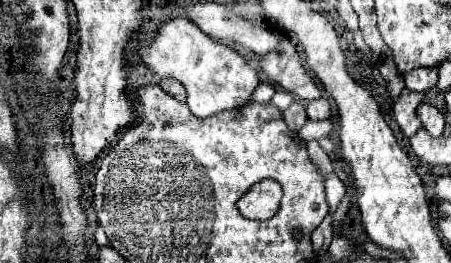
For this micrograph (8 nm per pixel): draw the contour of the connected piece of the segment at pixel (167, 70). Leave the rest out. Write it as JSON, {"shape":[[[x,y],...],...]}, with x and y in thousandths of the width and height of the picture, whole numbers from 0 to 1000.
{"shape":[[[386,68],[364,84],[346,114],[341,152],[333,160],[306,144],[302,198],[315,213],[324,251],[355,297],[390,297],[412,335],[412,395],[439,449],[461,449],[479,426],[541,403],[576,319],[568,266],[554,259],[523,190],[470,152],[412,68]]]}

